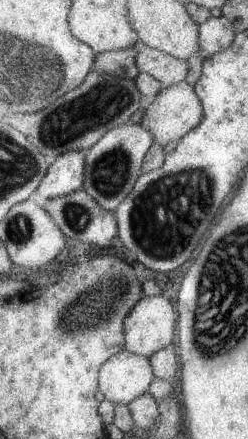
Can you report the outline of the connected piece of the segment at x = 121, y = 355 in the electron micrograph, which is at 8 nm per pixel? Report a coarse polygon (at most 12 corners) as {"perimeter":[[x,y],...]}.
{"perimeter":[[120,350],[99,367],[97,389],[127,405],[148,391],[147,358]]}

